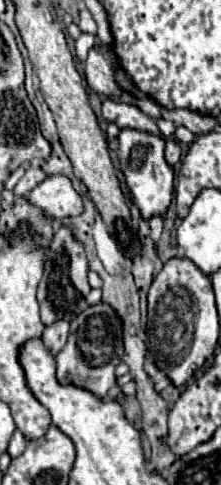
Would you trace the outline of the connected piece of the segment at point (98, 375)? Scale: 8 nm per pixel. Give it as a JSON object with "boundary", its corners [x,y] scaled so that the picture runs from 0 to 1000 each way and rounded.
{"boundary":[[[480,625],[398,633],[317,666],[308,707],[253,732],[253,781],[281,794],[326,790],[425,810],[434,819],[471,819],[489,802],[525,790],[516,761],[552,744],[552,732],[552,662],[516,645],[516,637]]]}

